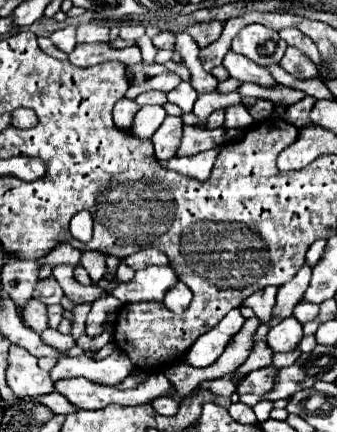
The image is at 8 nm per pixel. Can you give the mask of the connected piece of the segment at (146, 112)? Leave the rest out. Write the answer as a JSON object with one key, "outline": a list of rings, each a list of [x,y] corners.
{"outline":[[[145,105],[135,113],[133,119],[133,127],[131,131],[139,137],[139,139],[151,139],[153,133],[159,129],[159,125],[163,123],[163,119],[167,117],[165,109],[161,105]]]}

